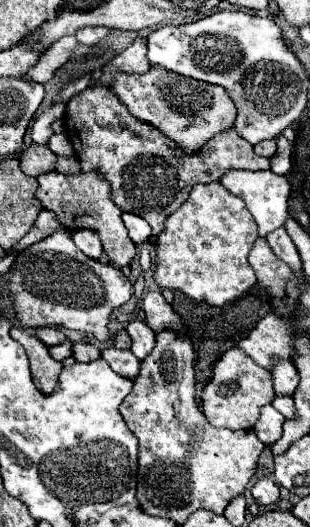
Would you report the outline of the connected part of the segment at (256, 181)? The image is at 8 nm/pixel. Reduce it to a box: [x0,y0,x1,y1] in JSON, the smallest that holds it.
[220,170,290,236]

